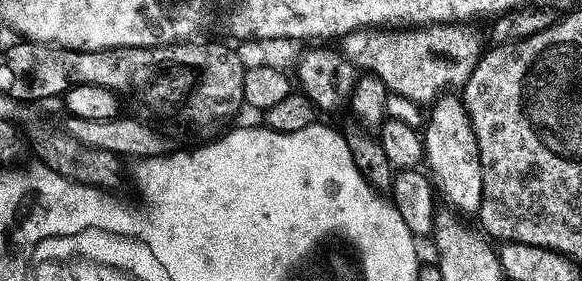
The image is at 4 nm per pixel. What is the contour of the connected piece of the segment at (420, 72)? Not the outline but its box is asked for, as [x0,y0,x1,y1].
[341,24,485,108]

